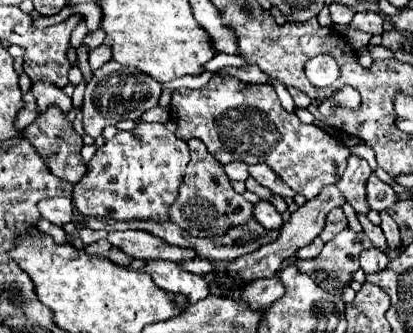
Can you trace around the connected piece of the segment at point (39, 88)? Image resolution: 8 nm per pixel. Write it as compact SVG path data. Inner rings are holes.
M41 81L34 83L31 87L31 92L37 98L39 112L47 110L49 104L57 104L63 112L69 112L73 108L71 98L61 88L53 86L51 82Z

